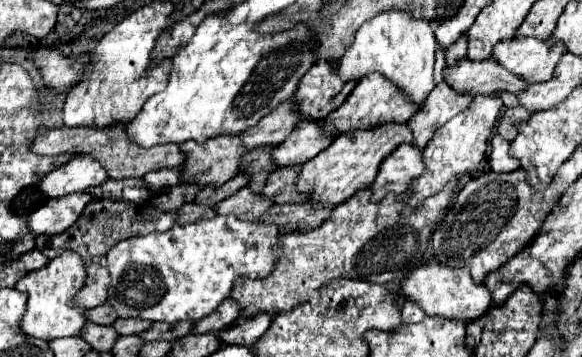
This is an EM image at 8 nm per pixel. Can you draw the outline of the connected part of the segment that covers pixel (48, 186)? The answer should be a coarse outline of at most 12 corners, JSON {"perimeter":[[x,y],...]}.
{"perimeter":[[72,157],[40,181],[48,197],[86,191],[108,173],[94,157]]}

